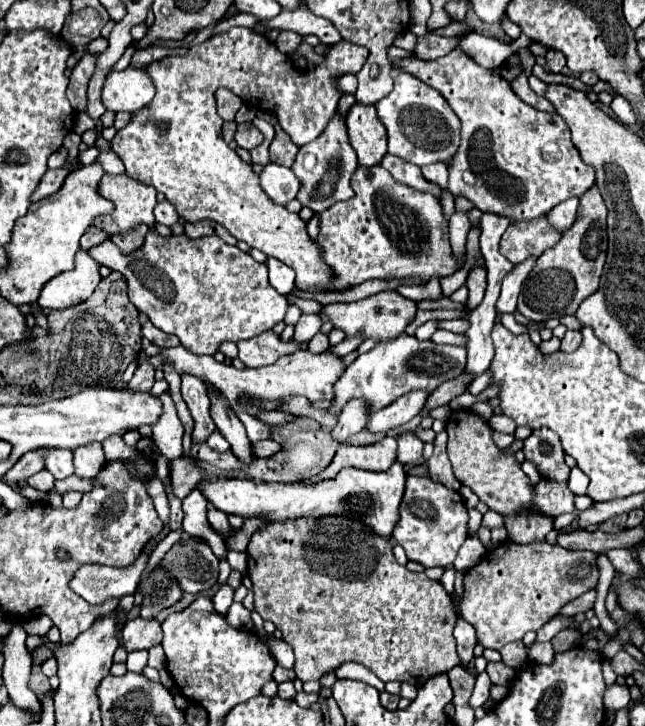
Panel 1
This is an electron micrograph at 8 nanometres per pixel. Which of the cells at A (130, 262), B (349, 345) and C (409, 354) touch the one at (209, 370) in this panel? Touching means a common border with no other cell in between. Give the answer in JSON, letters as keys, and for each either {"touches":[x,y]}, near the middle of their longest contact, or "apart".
{"A":{"touches":[194,351]},"B":{"touches":[334,354]},"C":{"touches":[335,382]}}

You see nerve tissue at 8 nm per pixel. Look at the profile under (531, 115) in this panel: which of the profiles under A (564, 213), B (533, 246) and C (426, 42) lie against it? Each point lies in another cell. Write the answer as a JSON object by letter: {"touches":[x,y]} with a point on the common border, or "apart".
{"A":{"touches":[561,202]},"B":{"touches":[527,221]},"C":{"touches":[435,58]}}

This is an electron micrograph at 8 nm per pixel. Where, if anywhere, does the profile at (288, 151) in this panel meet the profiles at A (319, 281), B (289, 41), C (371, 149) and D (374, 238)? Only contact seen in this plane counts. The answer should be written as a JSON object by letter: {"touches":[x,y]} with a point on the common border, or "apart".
{"A":{"touches":[288,135]},"B":"apart","C":"apart","D":"apart"}

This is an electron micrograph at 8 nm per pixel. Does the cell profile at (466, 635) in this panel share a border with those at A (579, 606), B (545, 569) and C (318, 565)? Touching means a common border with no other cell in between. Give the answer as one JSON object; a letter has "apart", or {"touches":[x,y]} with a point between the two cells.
{"A":"apart","B":{"touches":[472,626]},"C":{"touches":[455,642]}}

